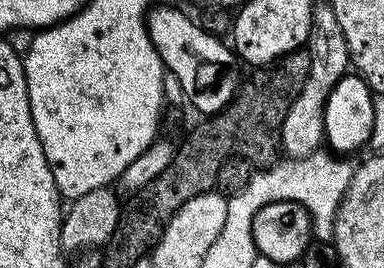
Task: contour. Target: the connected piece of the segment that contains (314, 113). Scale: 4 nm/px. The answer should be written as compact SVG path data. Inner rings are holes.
M337 46L309 48L310 72L305 72L304 89L300 89L296 101L292 101L292 109L288 109L288 117L284 117L282 126L281 150L291 159L308 157L323 146L326 133L326 102L334 86L352 67L346 46Z

